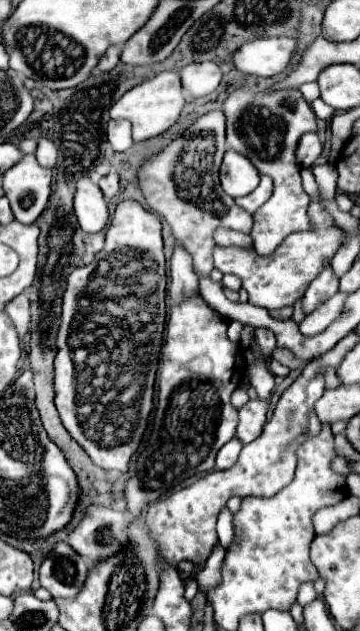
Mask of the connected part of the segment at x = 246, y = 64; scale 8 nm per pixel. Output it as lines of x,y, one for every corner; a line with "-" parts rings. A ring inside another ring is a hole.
267,37
243,43
233,55
237,71
257,77
273,77
289,69
297,41
287,37

